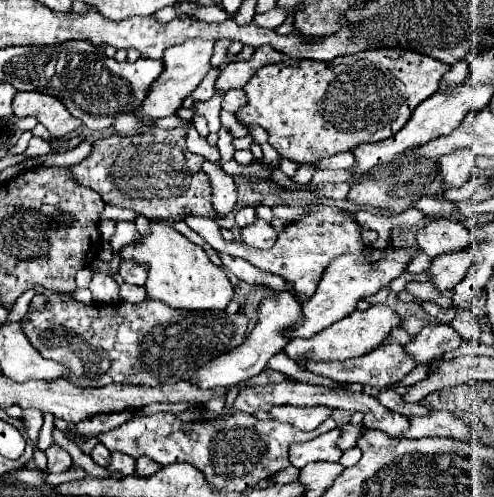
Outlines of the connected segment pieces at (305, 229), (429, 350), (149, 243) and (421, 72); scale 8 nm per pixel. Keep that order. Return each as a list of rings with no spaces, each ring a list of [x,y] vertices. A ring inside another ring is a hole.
[[[307,205],[305,207],[307,215],[303,215],[299,221],[287,225],[275,245],[267,251],[259,251],[259,249],[253,249],[253,247],[247,247],[245,243],[241,241],[233,241],[233,243],[227,243],[223,241],[221,233],[219,233],[219,225],[215,219],[199,219],[199,217],[187,217],[187,225],[199,233],[213,249],[217,249],[219,253],[229,253],[229,255],[235,255],[235,257],[241,257],[245,261],[249,261],[251,265],[259,267],[259,269],[267,269],[271,273],[277,273],[281,275],[285,281],[291,281],[293,289],[297,291],[299,299],[301,301],[307,301],[309,297],[313,297],[321,277],[323,277],[323,271],[325,267],[337,257],[337,255],[343,255],[343,253],[361,253],[365,249],[365,241],[363,241],[363,229],[361,225],[357,223],[355,215],[345,211],[345,209],[339,209],[339,207],[331,207],[331,205]]]
[[[439,323],[439,325],[423,327],[421,333],[413,337],[413,341],[403,345],[403,349],[405,353],[409,353],[415,365],[425,365],[437,359],[439,355],[457,349],[459,345],[461,345],[459,333],[453,327]]]
[[[151,221],[151,233],[121,247],[119,257],[149,265],[145,283],[147,299],[163,301],[173,309],[225,309],[233,297],[227,273],[211,263],[203,247],[191,243],[169,223]]]
[[[381,47],[381,49],[369,49],[369,51],[359,51],[359,53],[353,53],[353,55],[343,55],[343,57],[337,57],[335,61],[307,61],[303,59],[299,63],[299,67],[289,67],[289,65],[267,65],[263,69],[259,69],[249,81],[247,85],[243,87],[243,91],[247,93],[247,105],[241,107],[235,115],[239,121],[243,121],[245,125],[259,125],[263,127],[267,133],[269,133],[269,145],[277,149],[277,153],[285,159],[291,159],[291,161],[297,161],[297,163],[317,163],[321,161],[323,157],[331,157],[335,153],[341,153],[341,151],[351,151],[355,149],[355,145],[361,145],[361,143],[377,143],[377,141],[383,141],[391,135],[395,135],[399,129],[403,129],[403,125],[409,121],[411,113],[415,111],[415,107],[419,103],[423,103],[427,97],[431,97],[437,89],[439,89],[439,83],[441,83],[441,77],[443,73],[447,73],[447,69],[451,69],[449,65],[443,65],[443,61],[435,61],[433,57],[427,57],[425,53],[417,53],[417,51],[407,51],[407,49],[399,49],[399,47]]]

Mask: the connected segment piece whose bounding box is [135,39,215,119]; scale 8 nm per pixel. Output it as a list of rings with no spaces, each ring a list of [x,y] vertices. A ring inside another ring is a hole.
[[[189,39],[181,45],[169,47],[163,55],[165,71],[153,83],[153,87],[151,87],[147,99],[143,101],[143,105],[139,109],[135,109],[135,115],[137,117],[153,117],[153,119],[173,115],[181,107],[181,101],[187,99],[197,89],[197,85],[203,81],[203,77],[211,71],[213,47],[215,47],[215,41],[205,41],[205,39]]]

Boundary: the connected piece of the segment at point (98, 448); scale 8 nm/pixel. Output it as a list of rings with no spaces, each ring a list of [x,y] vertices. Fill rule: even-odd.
[[[97,443],[97,445],[95,445],[95,449],[91,451],[91,459],[93,459],[97,465],[107,467],[107,465],[109,465],[109,461],[111,461],[111,453],[109,453],[109,449],[107,449],[105,445]]]

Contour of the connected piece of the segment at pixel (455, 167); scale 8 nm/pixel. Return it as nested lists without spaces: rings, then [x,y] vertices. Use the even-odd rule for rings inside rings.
[[[459,149],[439,159],[441,179],[447,185],[447,189],[463,187],[471,179],[475,171],[475,157],[477,155],[471,149]]]

